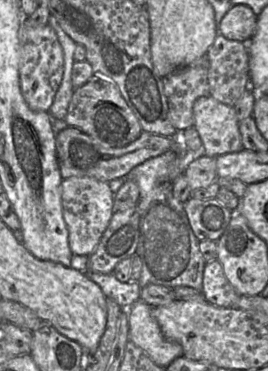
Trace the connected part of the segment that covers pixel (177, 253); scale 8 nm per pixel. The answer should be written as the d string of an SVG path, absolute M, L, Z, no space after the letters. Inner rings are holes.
M168 151L150 158L134 167L125 177L113 179L108 184L114 194L127 179L135 181L139 187L137 209L141 221L140 239L136 249L136 254L142 261L139 286L143 288L155 284L170 289L189 287L202 292L206 261L199 249L200 241L189 224L184 204L173 197L173 181L169 179L170 169L176 156L175 151Z

